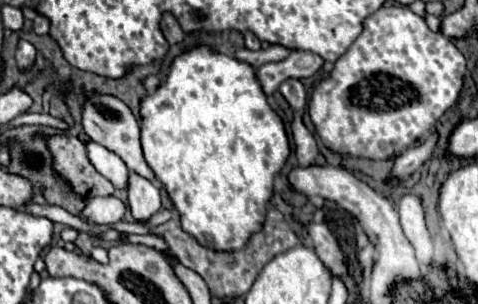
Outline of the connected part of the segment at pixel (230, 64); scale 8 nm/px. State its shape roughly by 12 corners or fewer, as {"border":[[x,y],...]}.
{"border":[[179,55],[141,147],[215,251],[261,231],[289,157],[255,69]]}

